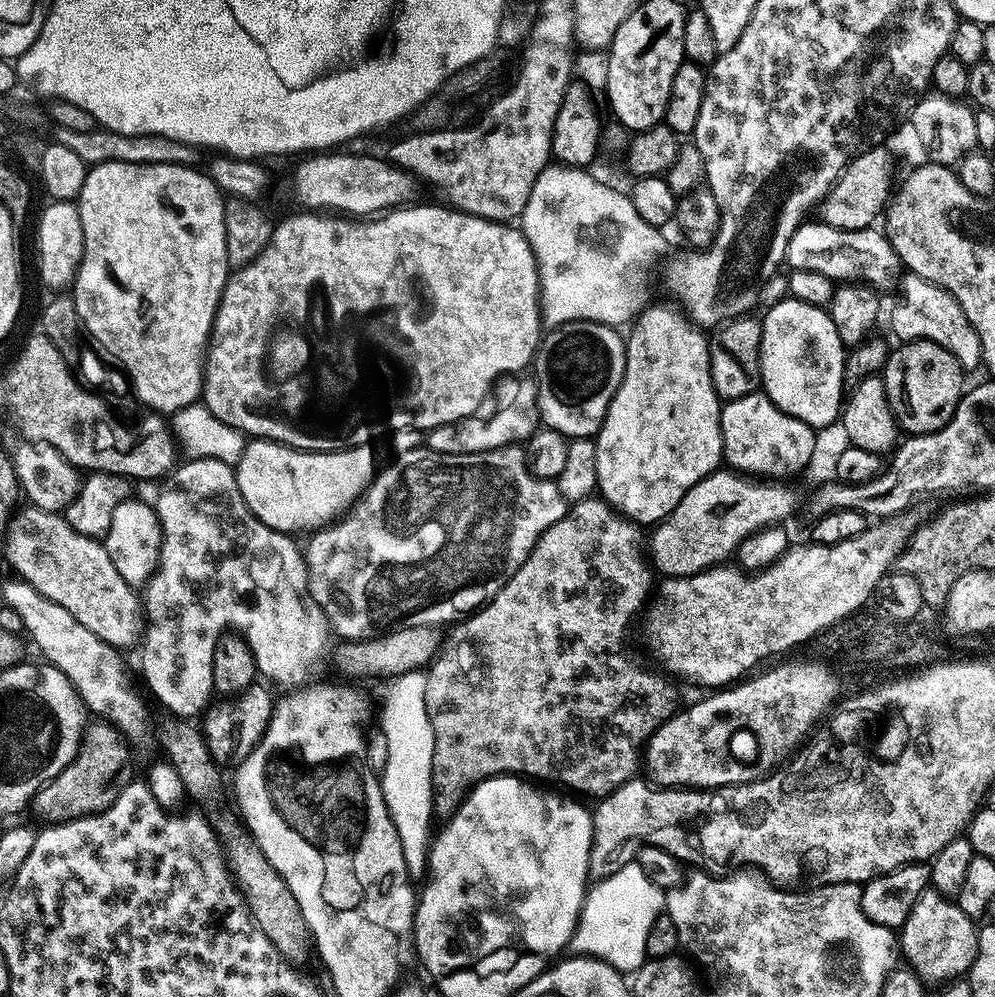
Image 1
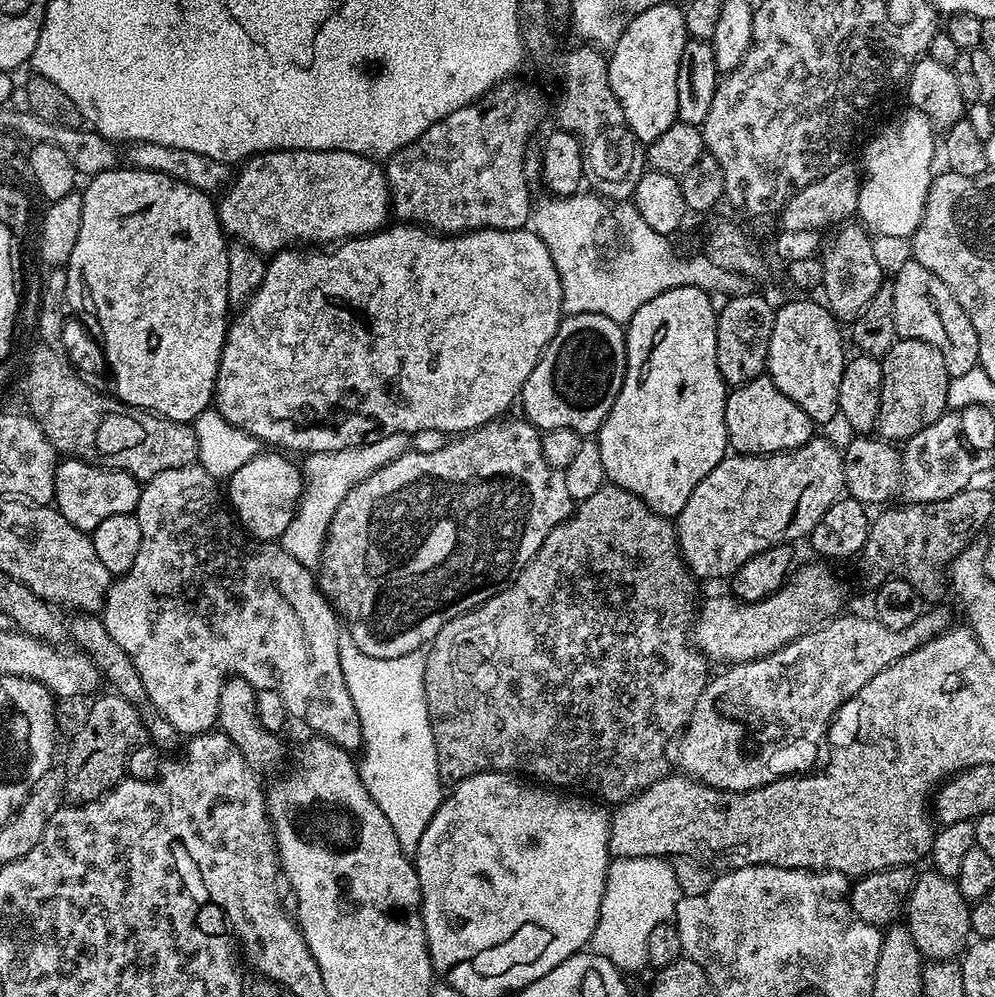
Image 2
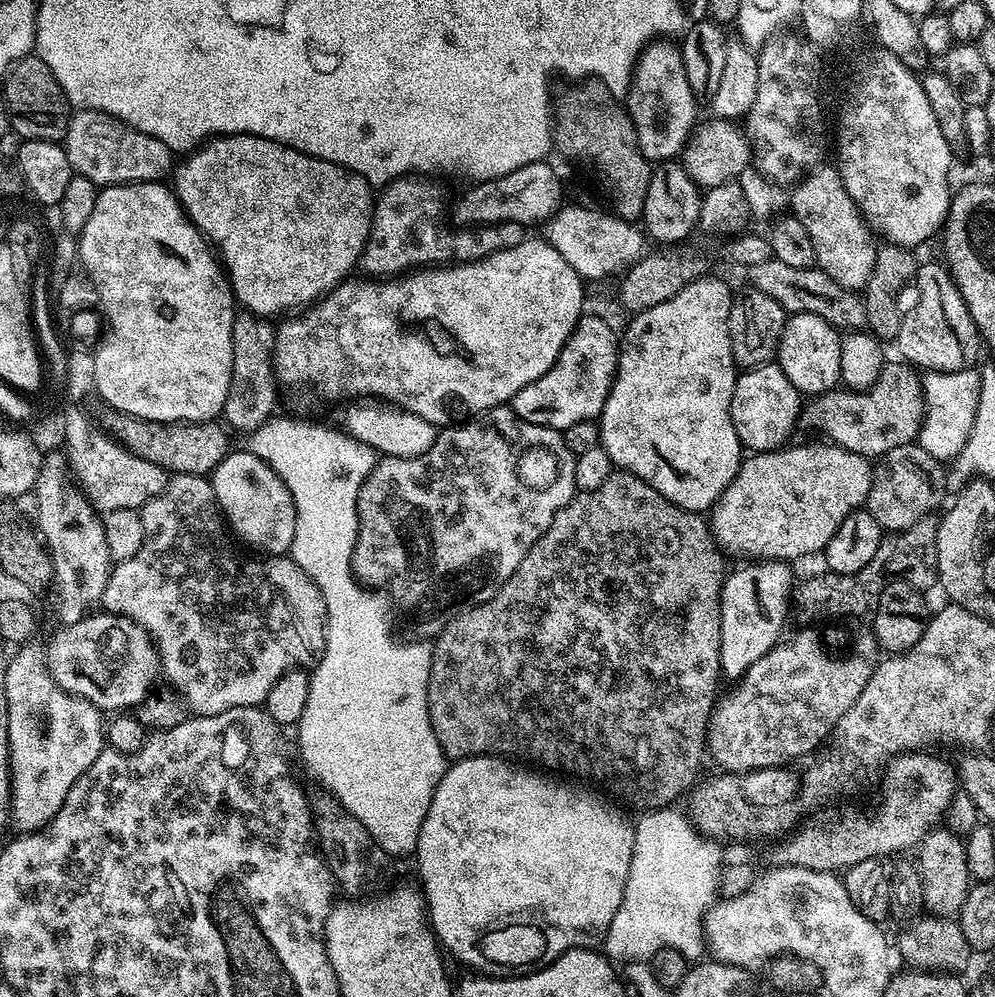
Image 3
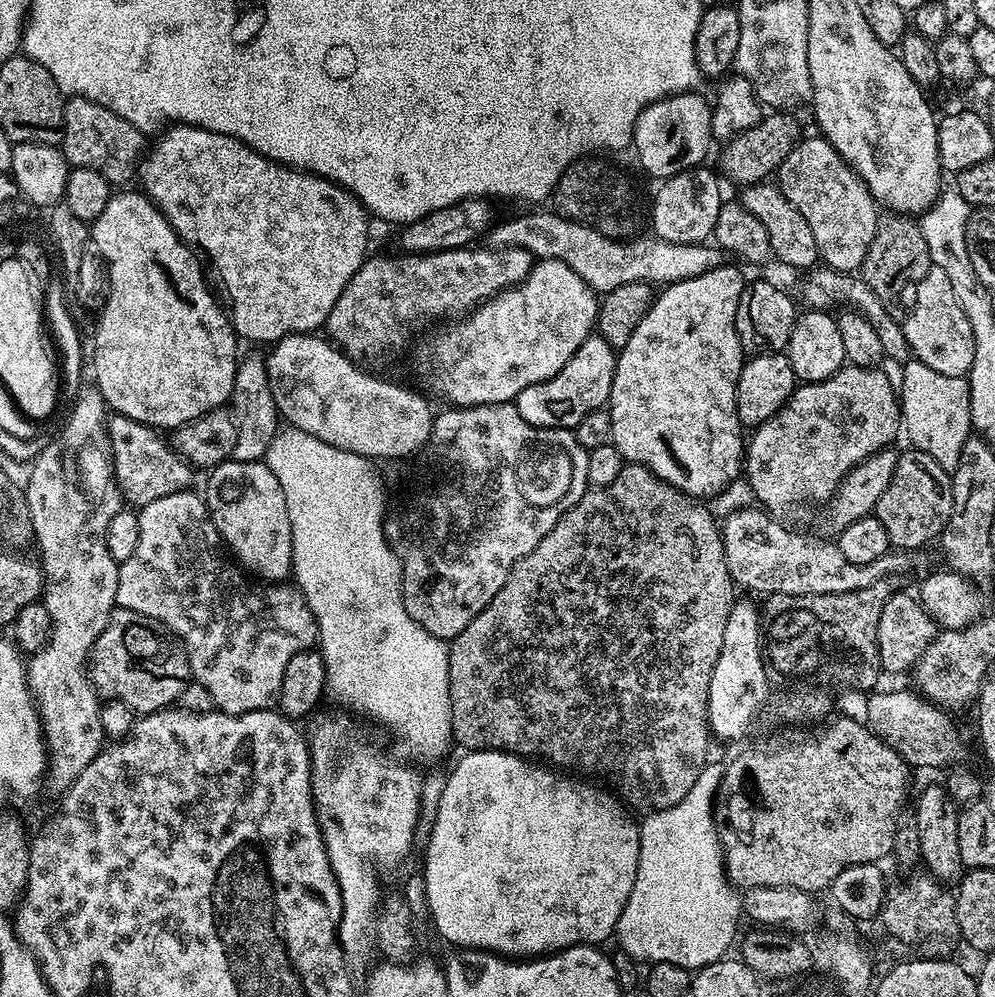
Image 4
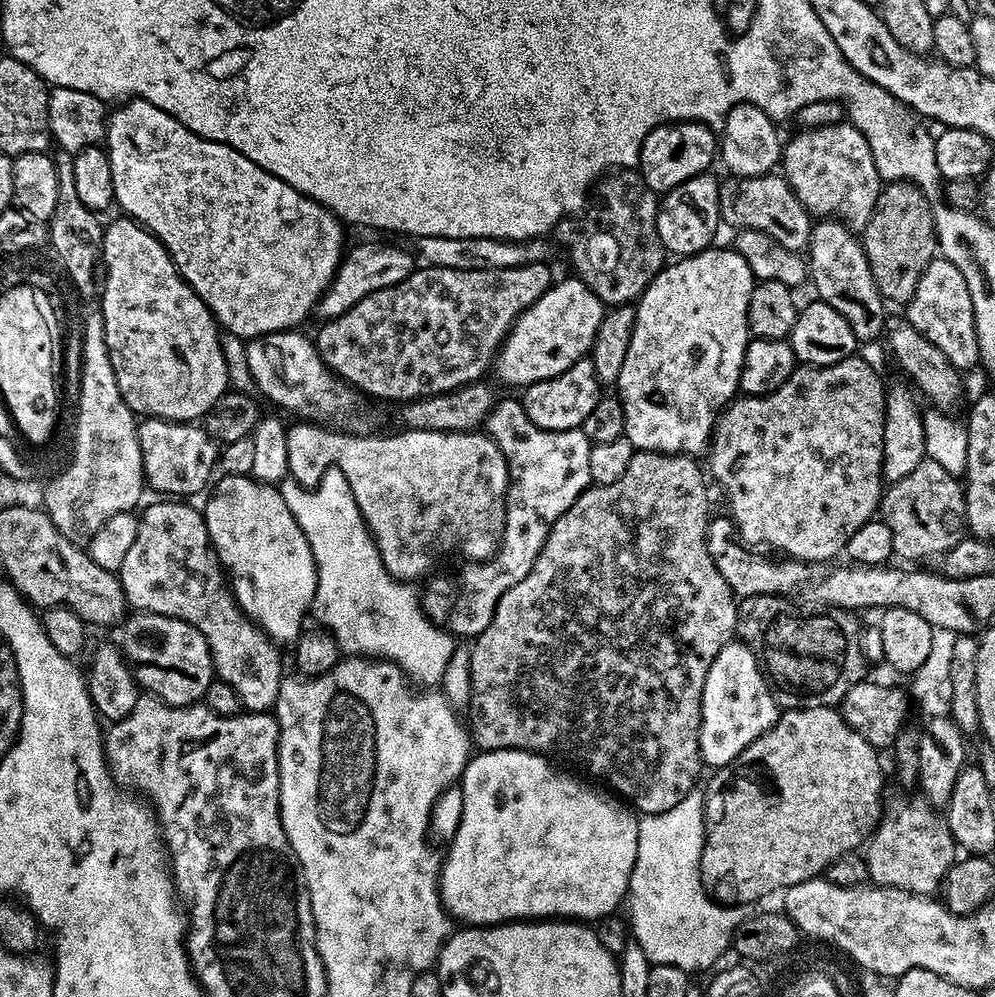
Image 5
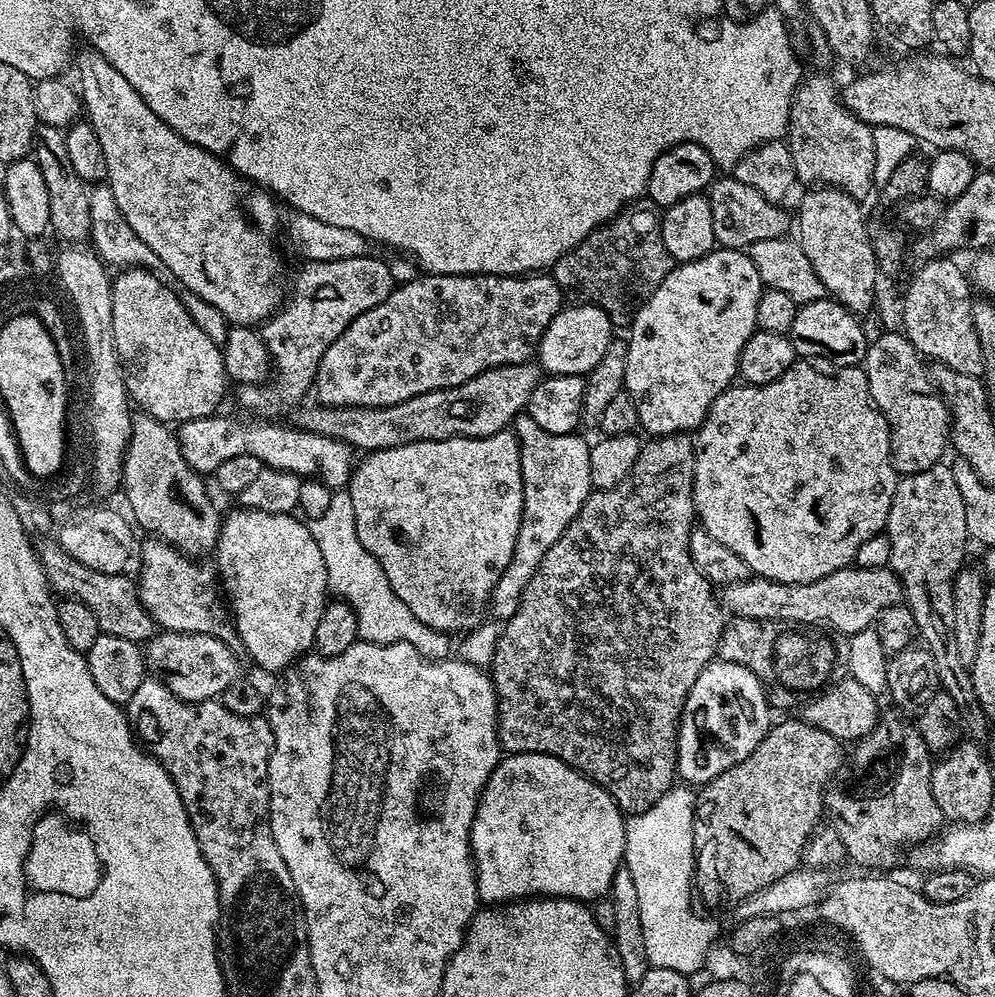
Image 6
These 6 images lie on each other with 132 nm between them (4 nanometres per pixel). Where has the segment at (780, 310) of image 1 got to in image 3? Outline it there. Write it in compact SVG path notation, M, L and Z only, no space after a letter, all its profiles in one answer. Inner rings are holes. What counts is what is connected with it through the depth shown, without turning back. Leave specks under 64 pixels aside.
M797 312L785 319L784 333L778 349L778 363L786 378L790 378L790 382L801 394L823 394L837 387L840 379L841 339L841 333L837 329L814 314Z

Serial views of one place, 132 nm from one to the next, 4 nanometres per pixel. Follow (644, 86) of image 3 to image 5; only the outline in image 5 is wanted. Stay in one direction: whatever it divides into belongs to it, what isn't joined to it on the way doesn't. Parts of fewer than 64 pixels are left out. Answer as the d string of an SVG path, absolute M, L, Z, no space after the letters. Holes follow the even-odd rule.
M686 120L679 124L663 124L642 142L638 171L644 177L646 186L658 194L674 190L682 182L695 176L703 176L718 156L718 136L707 124L698 124L694 120Z

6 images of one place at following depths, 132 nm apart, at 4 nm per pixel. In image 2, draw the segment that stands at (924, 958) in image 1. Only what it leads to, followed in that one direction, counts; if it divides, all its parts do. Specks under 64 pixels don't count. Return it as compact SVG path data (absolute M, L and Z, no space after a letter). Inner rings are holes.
M934 870L927 871L917 875L916 884L908 895L906 923L921 956L929 961L950 960L963 953L973 935L970 904L962 898L955 880L942 878L942 874Z

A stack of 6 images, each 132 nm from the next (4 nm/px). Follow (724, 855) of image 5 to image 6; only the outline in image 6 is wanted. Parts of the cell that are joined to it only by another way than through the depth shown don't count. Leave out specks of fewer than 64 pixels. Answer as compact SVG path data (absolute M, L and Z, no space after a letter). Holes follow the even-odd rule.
M803 718L773 723L758 746L740 764L703 785L696 796L696 821L692 823L694 888L706 903L725 896L739 902L797 871L805 859L804 848L826 812L824 783L840 768L841 741Z

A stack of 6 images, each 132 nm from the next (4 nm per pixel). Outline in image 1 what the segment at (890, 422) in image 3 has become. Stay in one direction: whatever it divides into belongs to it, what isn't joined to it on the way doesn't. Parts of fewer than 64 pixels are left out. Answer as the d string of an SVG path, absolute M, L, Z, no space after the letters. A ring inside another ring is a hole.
M909 340L896 347L889 351L882 379L897 425L908 434L936 432L950 422L964 396L966 370L950 350L929 340Z

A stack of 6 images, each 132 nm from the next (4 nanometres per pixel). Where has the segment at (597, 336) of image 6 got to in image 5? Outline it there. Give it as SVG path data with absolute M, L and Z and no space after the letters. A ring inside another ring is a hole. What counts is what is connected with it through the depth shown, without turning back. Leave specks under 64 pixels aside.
M579 278L571 279L557 279L513 322L494 361L494 373L502 383L527 386L549 380L591 353L606 308Z

